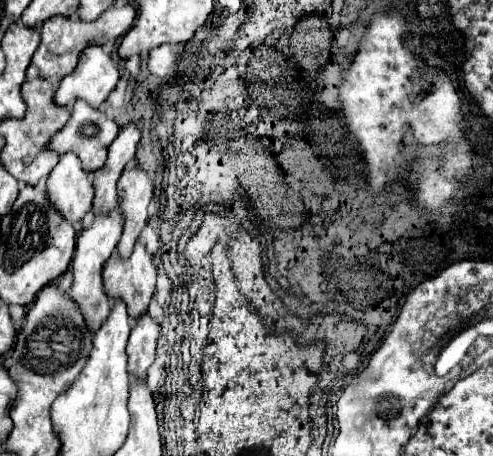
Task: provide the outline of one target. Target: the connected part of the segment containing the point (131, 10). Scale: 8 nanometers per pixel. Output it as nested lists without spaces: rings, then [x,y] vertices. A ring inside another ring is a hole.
[[[124,4],[124,6],[114,6],[114,8],[108,8],[106,12],[102,12],[102,16],[94,22],[82,22],[78,18],[62,18],[62,16],[56,16],[56,18],[50,18],[42,24],[40,28],[40,46],[38,50],[34,52],[32,56],[32,66],[38,68],[38,74],[42,78],[50,78],[52,76],[52,58],[54,58],[54,70],[56,74],[68,74],[72,72],[72,68],[76,66],[76,56],[88,48],[88,46],[104,46],[108,42],[114,42],[116,38],[124,36],[126,30],[132,26],[136,18],[136,8],[132,4]]]

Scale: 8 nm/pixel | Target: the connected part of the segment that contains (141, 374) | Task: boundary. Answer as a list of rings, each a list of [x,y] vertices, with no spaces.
[[[140,316],[134,322],[130,340],[128,340],[128,374],[136,380],[146,380],[148,368],[156,358],[156,340],[160,334],[160,326],[148,316]]]

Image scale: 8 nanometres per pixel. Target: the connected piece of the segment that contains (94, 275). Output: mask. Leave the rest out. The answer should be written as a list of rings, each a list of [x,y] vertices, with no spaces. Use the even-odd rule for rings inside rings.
[[[116,208],[106,216],[96,216],[94,224],[88,230],[82,230],[76,240],[76,252],[72,258],[74,282],[72,282],[72,288],[68,290],[68,296],[78,304],[80,312],[86,320],[86,326],[92,332],[96,332],[110,314],[110,298],[102,290],[102,268],[104,268],[104,262],[112,256],[112,252],[120,240],[120,234],[122,234],[122,214]]]

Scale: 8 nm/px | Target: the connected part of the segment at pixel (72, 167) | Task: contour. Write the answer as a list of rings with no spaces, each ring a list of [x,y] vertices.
[[[62,154],[56,168],[50,172],[46,182],[46,198],[70,224],[76,224],[92,208],[94,188],[90,174],[80,166],[76,154]]]

